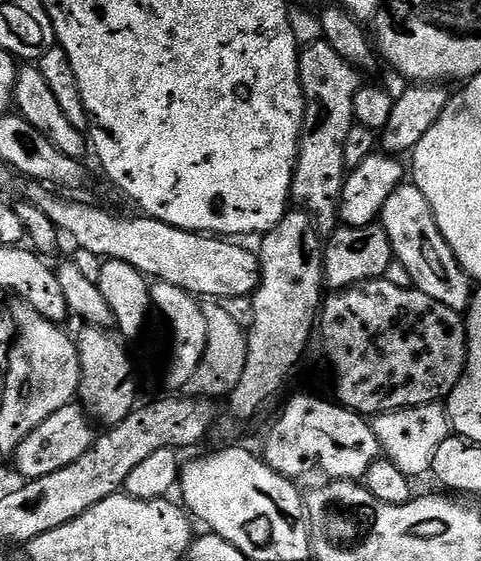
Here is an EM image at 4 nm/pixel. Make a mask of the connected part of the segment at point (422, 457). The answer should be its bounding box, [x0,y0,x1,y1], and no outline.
[370,402,453,476]

